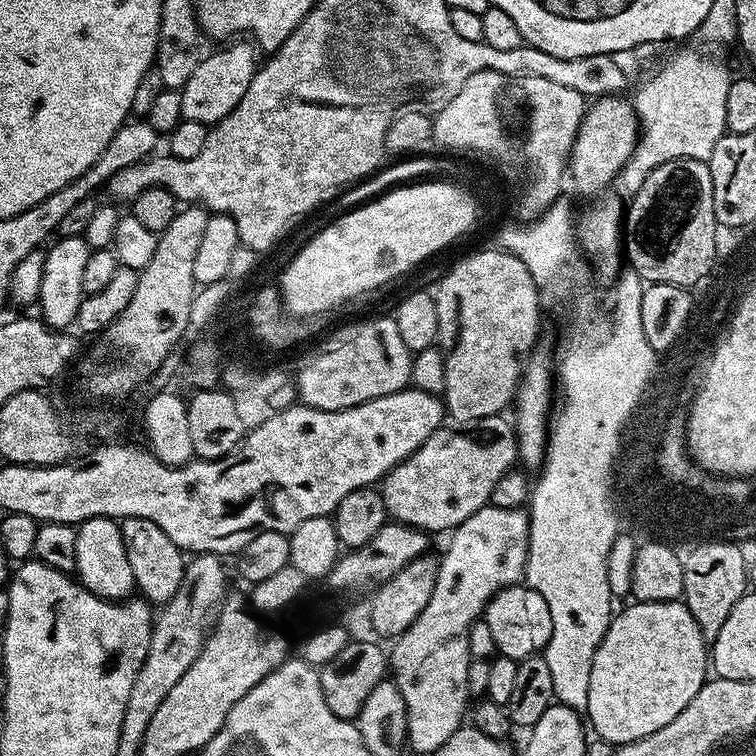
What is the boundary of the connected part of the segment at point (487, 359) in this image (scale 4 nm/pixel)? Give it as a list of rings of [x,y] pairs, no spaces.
[[[495,250],[496,252],[472,252],[469,256],[464,256],[444,277],[440,280],[440,285],[434,288],[436,297],[436,305],[438,306],[438,330],[440,331],[439,339],[443,341],[446,348],[446,386],[442,393],[444,406],[449,417],[452,416],[457,420],[457,425],[468,426],[464,424],[472,424],[475,420],[480,422],[487,421],[489,416],[499,416],[505,410],[504,407],[511,405],[516,399],[516,390],[520,387],[520,377],[524,375],[524,366],[526,361],[531,357],[534,349],[537,347],[536,339],[540,336],[540,304],[542,305],[542,297],[540,289],[537,288],[534,278],[530,274],[530,270],[526,270],[526,266],[518,258],[514,258],[514,254],[503,250]]]

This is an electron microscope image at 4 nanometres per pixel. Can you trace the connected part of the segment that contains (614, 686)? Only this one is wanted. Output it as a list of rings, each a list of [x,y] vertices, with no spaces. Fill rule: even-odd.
[[[671,600],[670,602],[639,602],[629,603],[629,608],[624,608],[613,615],[612,620],[608,623],[606,634],[602,638],[602,642],[598,646],[598,650],[594,654],[594,666],[590,666],[590,698],[588,699],[588,707],[586,709],[586,720],[597,737],[610,742],[615,746],[629,744],[638,738],[646,738],[646,734],[654,734],[654,730],[662,730],[662,726],[667,726],[677,714],[682,714],[682,710],[686,710],[686,706],[690,703],[690,698],[694,698],[694,694],[698,694],[698,690],[702,690],[705,680],[710,676],[710,644],[704,639],[702,630],[698,626],[698,622],[694,618],[694,614],[690,614],[690,610],[680,600]]]

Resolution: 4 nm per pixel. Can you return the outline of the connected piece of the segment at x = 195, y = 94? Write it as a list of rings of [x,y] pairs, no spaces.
[[[233,41],[232,45],[222,48],[210,56],[205,55],[190,76],[186,86],[181,88],[182,118],[188,121],[202,122],[209,126],[216,124],[233,110],[246,94],[246,89],[253,80],[258,67],[257,49],[248,42]]]

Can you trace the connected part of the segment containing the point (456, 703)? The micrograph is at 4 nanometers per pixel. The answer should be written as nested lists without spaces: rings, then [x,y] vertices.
[[[485,506],[474,514],[470,514],[470,518],[466,518],[466,522],[462,522],[456,528],[451,529],[450,535],[447,537],[447,539],[449,538],[448,549],[445,550],[444,556],[441,555],[439,557],[438,582],[434,582],[434,594],[430,594],[430,602],[426,602],[426,610],[422,610],[422,614],[418,614],[416,621],[402,635],[395,637],[393,644],[396,645],[390,648],[390,676],[391,679],[395,680],[398,690],[402,690],[402,698],[406,698],[406,706],[408,707],[408,743],[413,753],[416,751],[431,754],[434,750],[438,750],[438,746],[442,746],[442,742],[446,742],[446,738],[450,738],[450,734],[457,732],[465,723],[466,713],[470,708],[467,667],[470,666],[470,662],[473,660],[470,654],[470,646],[468,645],[468,631],[476,620],[483,617],[484,607],[490,603],[495,592],[501,592],[503,588],[509,588],[511,584],[519,584],[524,580],[524,563],[528,557],[529,534],[528,512],[524,508],[493,508]]]

